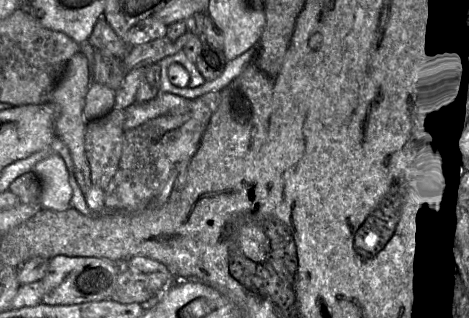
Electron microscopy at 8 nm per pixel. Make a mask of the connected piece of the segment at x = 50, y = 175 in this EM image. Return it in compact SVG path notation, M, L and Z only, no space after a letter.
M52 154L38 162L32 172L41 182L42 210L64 211L70 208L72 189L64 160L59 155Z

